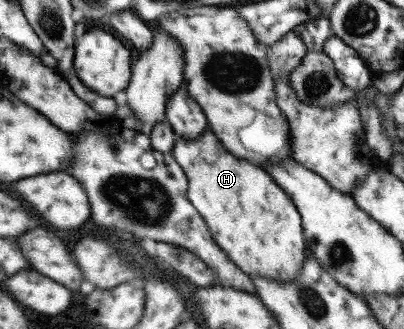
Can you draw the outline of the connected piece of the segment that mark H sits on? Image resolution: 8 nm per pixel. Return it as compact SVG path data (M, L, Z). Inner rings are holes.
M205 128L196 138L176 136L171 155L187 178L187 199L203 218L212 240L220 246L230 262L234 262L246 276L261 276L286 282L299 274L306 257L299 212L284 190L264 170L228 153L220 141Z

